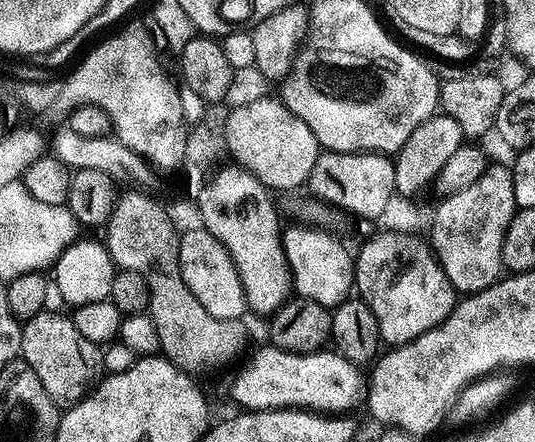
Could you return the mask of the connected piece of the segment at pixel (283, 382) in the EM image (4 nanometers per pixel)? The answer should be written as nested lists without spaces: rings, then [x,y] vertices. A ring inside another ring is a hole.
[[[264,346],[253,356],[253,361],[242,370],[241,374],[236,378],[233,384],[233,396],[241,403],[240,407],[245,410],[252,410],[254,412],[268,412],[275,408],[296,408],[298,410],[308,410],[318,414],[349,414],[352,413],[352,408],[357,403],[364,401],[367,396],[367,380],[363,375],[362,369],[358,365],[352,364],[347,358],[343,358],[336,350],[322,350],[319,352],[312,352],[304,356],[303,354],[295,354],[294,352],[285,352],[282,348],[275,348],[272,346]]]

